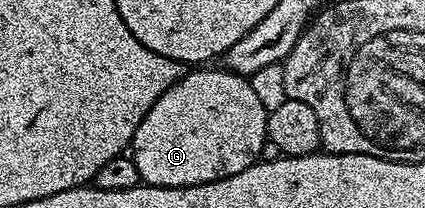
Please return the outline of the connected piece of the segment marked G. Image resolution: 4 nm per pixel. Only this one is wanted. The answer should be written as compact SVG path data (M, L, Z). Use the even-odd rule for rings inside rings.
M197 67L194 73L186 72L181 80L165 92L147 111L143 123L133 136L131 156L135 167L139 167L142 182L159 187L186 189L189 185L202 185L231 175L247 171L260 155L260 148L266 141L263 103L251 91L251 83L240 73L231 73L224 67Z

